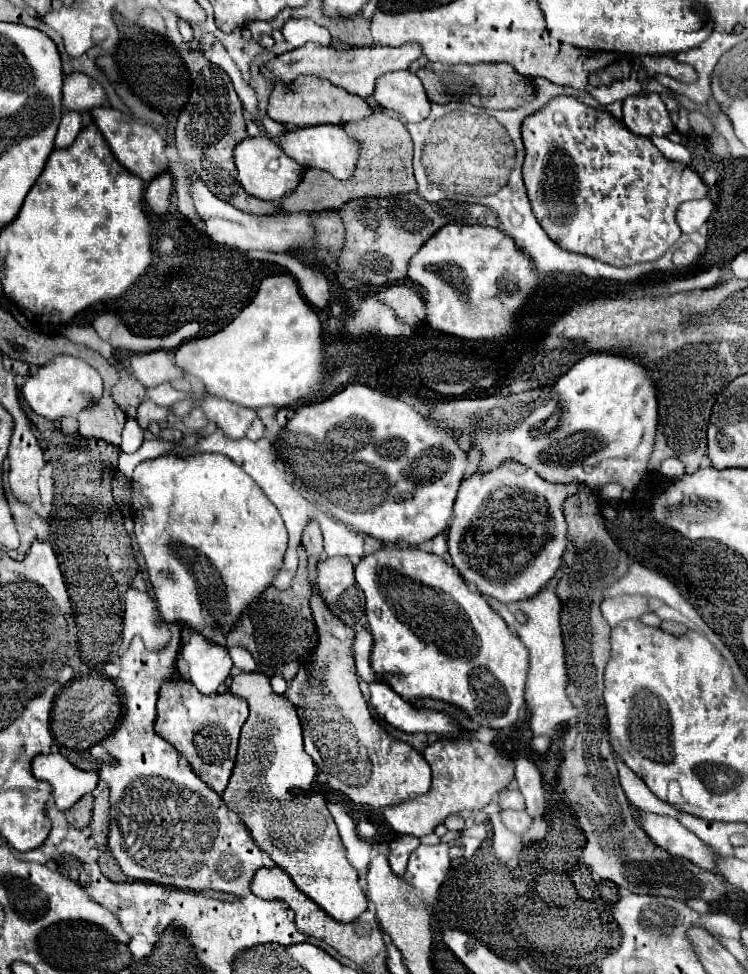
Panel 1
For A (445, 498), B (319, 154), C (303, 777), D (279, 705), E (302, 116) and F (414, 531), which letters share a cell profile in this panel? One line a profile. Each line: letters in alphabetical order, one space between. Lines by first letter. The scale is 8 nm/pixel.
A F
B
C D
E

